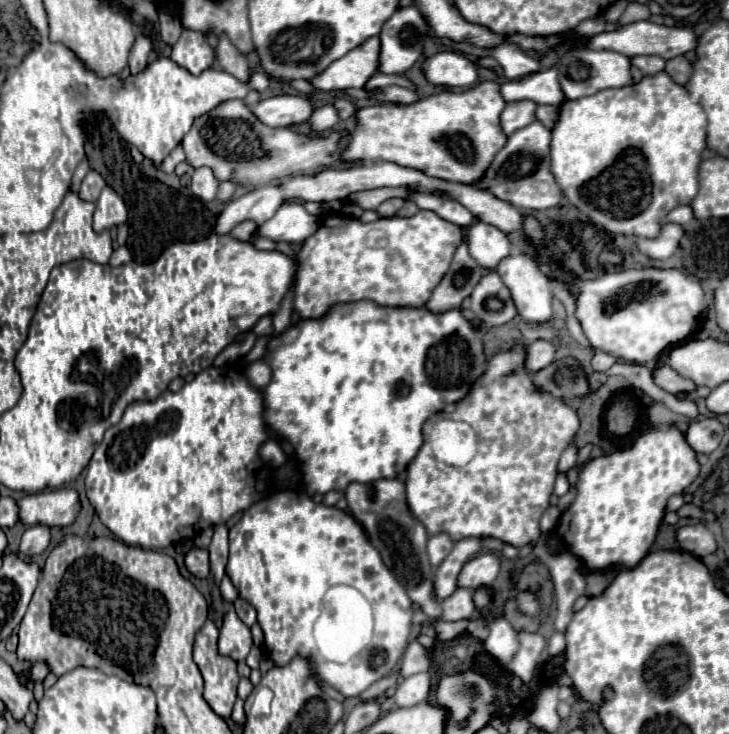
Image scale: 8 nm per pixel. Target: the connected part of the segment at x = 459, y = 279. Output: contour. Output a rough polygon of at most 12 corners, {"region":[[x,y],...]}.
{"region":[[462,242],[424,308],[460,308],[482,268]]}

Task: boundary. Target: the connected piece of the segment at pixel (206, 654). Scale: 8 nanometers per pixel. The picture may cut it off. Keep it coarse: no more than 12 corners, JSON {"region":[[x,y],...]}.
{"region":[[206,620],[194,660],[204,700],[218,716],[232,714],[240,678],[236,662],[218,656],[218,628]]}

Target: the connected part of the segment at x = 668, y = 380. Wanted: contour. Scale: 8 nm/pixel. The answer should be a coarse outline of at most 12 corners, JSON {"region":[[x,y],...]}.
{"region":[[668,364],[654,368],[652,380],[670,394],[696,388]]}

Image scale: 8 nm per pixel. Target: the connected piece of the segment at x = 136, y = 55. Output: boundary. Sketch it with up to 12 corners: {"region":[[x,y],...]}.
{"region":[[138,32],[130,48],[128,66],[132,74],[146,68],[152,36]]}

